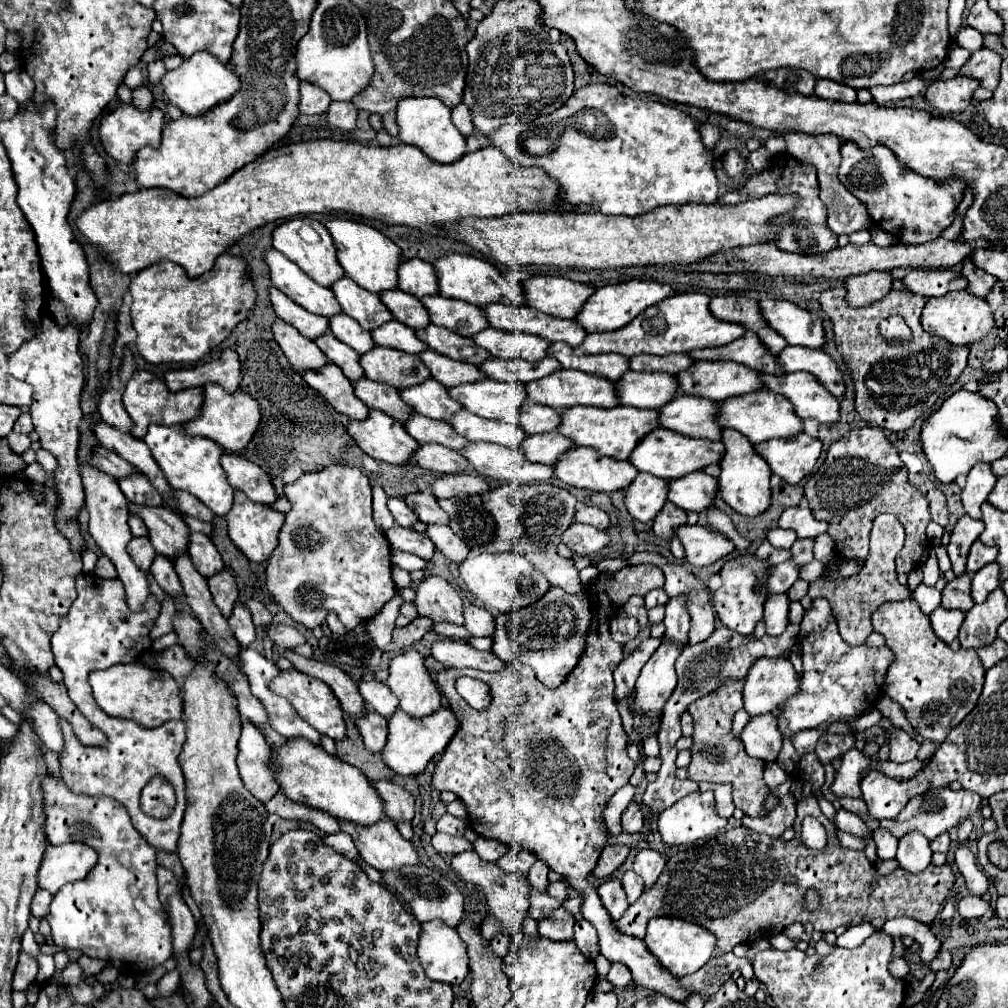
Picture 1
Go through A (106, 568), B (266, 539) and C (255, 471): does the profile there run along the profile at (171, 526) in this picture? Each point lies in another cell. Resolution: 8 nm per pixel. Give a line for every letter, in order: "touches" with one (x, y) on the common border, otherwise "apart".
A: apart
B: apart
C: apart

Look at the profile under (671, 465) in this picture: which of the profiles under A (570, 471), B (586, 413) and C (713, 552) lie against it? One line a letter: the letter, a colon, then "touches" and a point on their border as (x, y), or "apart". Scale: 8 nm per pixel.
A: touches (634, 465)
B: touches (640, 441)
C: apart

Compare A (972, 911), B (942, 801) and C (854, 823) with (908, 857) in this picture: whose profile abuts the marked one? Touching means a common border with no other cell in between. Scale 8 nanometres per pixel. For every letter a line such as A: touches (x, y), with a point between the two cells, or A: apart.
A: apart
B: touches (916, 830)
C: apart

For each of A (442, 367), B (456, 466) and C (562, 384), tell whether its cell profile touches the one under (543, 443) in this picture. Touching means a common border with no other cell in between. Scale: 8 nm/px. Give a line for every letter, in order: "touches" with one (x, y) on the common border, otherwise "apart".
A: apart
B: apart
C: apart

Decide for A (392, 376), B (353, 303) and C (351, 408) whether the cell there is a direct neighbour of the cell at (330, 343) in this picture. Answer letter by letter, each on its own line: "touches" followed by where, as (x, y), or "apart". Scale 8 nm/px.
A: touches (361, 366)
B: apart
C: touches (341, 371)

